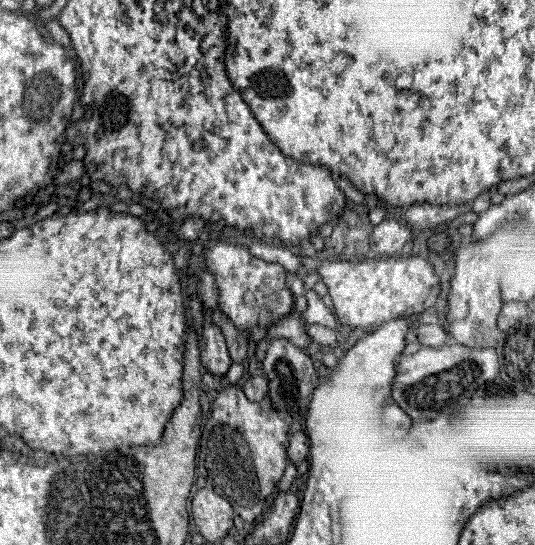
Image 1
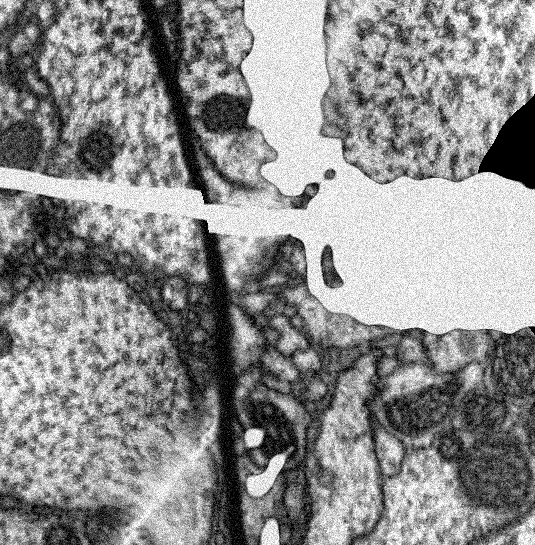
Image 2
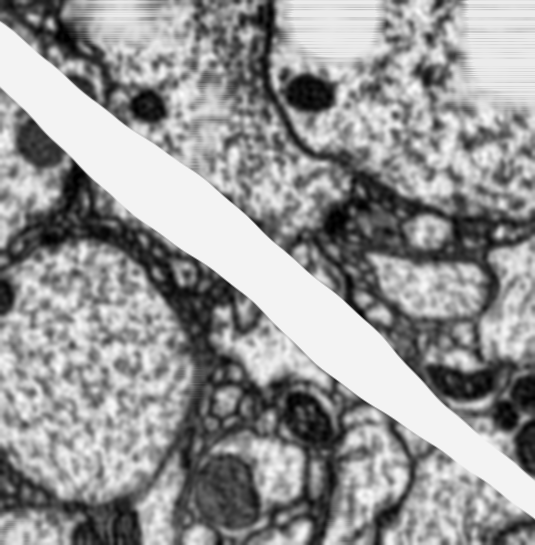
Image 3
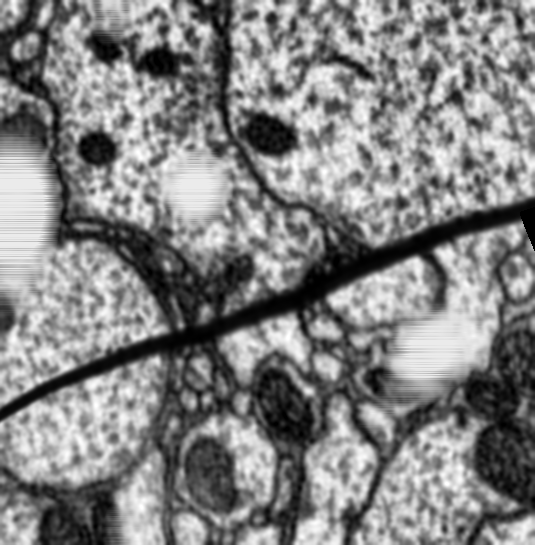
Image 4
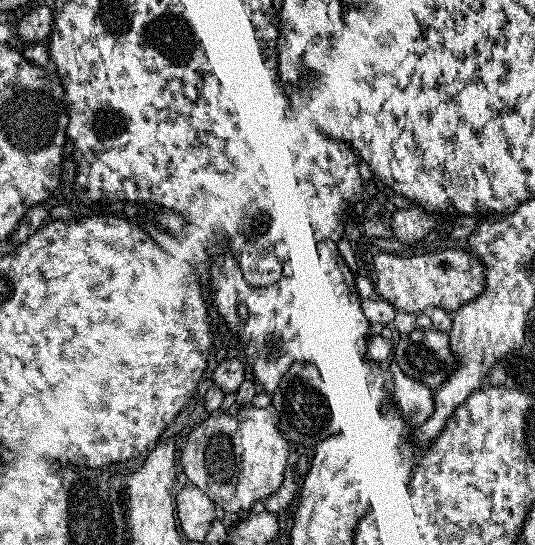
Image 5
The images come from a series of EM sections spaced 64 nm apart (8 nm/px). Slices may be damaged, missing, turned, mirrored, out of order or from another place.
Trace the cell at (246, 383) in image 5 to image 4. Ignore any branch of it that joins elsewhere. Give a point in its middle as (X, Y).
(222, 390)

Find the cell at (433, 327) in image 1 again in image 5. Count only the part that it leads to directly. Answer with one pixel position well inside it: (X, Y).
(443, 320)

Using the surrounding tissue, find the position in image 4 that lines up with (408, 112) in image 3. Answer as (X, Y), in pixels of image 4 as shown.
(367, 156)

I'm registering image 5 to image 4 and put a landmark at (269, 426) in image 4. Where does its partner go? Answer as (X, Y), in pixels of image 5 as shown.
(285, 418)

